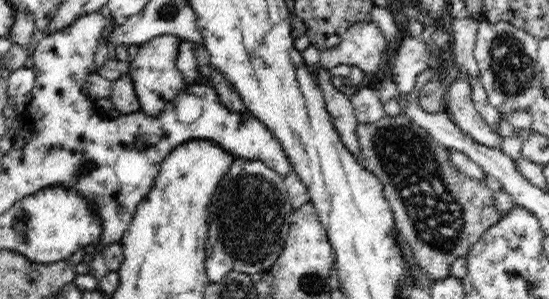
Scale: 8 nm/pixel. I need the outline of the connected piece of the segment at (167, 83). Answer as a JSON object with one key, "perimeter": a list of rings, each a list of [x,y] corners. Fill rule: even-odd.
{"perimeter":[[[162,35],[140,44],[139,47],[137,57],[129,63],[128,74],[138,100],[139,111],[148,117],[158,117],[164,113],[166,105],[189,86],[175,60],[178,57],[178,37]]]}

